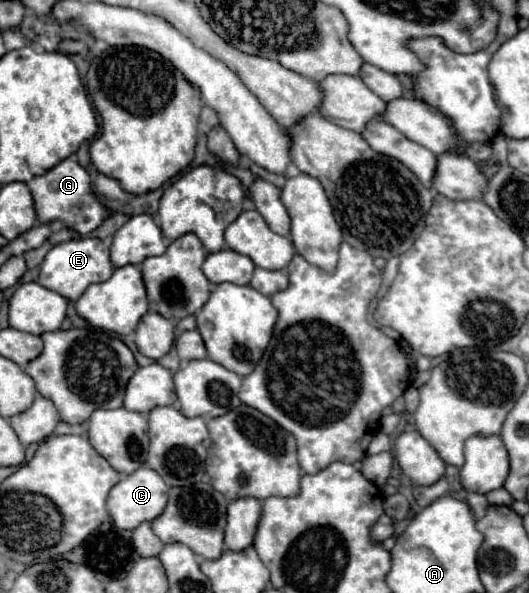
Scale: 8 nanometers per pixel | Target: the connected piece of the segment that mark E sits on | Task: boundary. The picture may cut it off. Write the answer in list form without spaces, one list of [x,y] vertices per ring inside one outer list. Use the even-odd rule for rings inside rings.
[[[81,238],[81,240],[67,240],[55,244],[47,256],[43,258],[41,270],[39,270],[39,284],[65,296],[67,300],[77,300],[81,296],[81,290],[93,282],[103,282],[113,274],[113,264],[109,260],[109,246],[105,246],[99,238]]]

